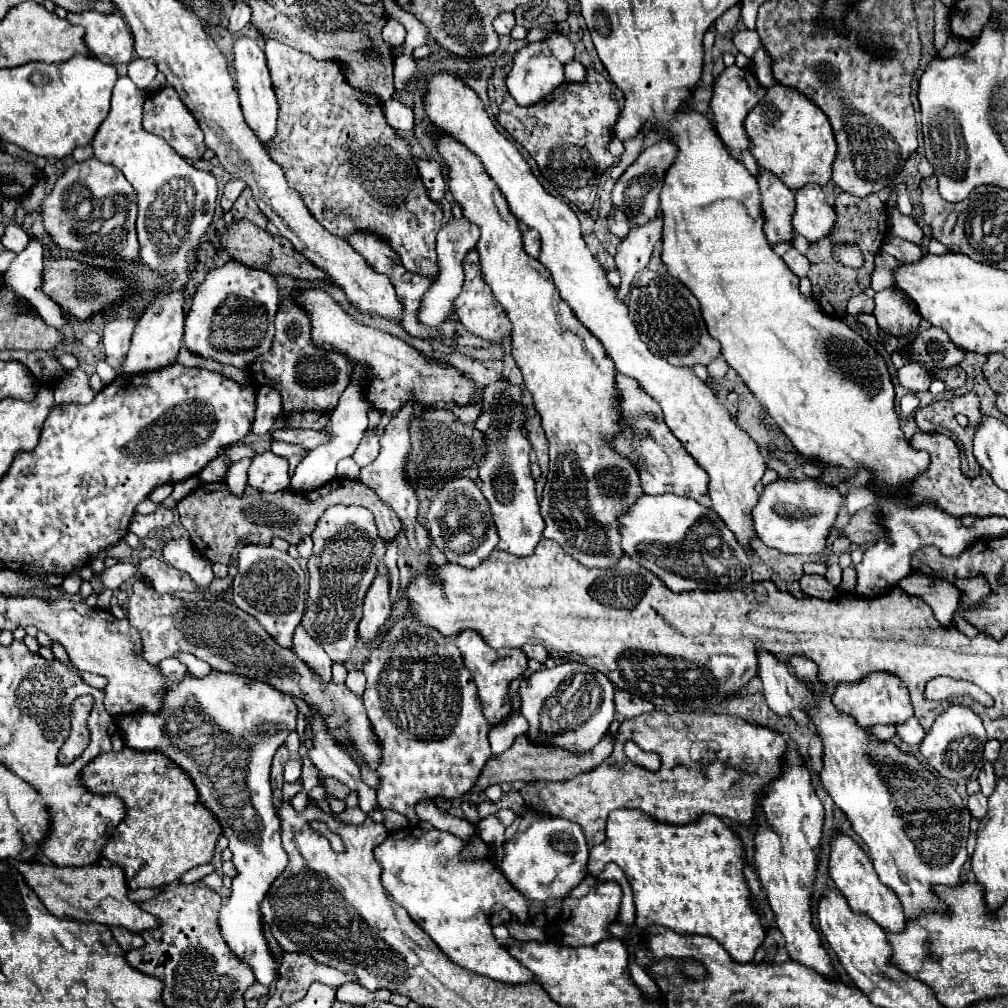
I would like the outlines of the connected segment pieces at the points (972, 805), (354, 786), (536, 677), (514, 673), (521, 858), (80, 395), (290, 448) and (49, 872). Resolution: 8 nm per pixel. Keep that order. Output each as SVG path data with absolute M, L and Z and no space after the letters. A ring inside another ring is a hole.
M982 793L970 795L970 799L968 799L968 811L970 811L972 817L982 819L986 815L986 811L988 811L988 799Z
M314 713L310 717L312 717L312 731L314 731L314 749L310 749L308 757L318 767L320 775L334 777L342 781L344 785L348 785L352 791L356 791L360 809L364 813L380 811L378 801L376 801L376 789L368 787L362 781L360 769L354 763L354 759L346 751L342 751L334 743L334 739L330 739L330 735L326 735L326 727L322 727L322 721Z
M570 661L532 673L522 681L520 697L522 715L530 725L528 737L534 739L534 743L552 743L568 751L588 751L604 737L614 721L614 685L604 673L584 663ZM562 685L566 685L566 689L562 689Z
M462 631L456 637L456 645L458 645L458 649L464 655L466 667L472 671L472 677L474 677L474 683L478 687L478 695L480 695L482 711L484 711L486 719L492 725L500 723L504 717L508 717L512 713L512 703L510 703L508 689L510 689L510 683L528 669L528 657L526 657L526 653L522 649L504 649L504 651L492 649L482 639L482 635L476 633L476 631Z
M524 811L518 831L504 843L500 855L500 869L514 889L530 901L548 901L562 899L584 879L588 843L578 823L536 811Z
M68 371L66 379L58 383L54 389L56 403L66 405L66 403L78 403L78 405L88 405L94 399L94 391L88 385L88 375L82 371Z
M274 441L272 443L272 453L288 459L288 463L290 463L290 475L294 473L296 465L306 457L306 449L304 447L290 445L290 443L282 443L282 441Z
M16 863L26 883L40 897L44 907L60 919L76 919L80 923L100 923L108 927L124 927L132 933L144 933L160 927L160 919L142 911L128 899L128 885L124 871L116 865L90 867L56 867L42 863Z

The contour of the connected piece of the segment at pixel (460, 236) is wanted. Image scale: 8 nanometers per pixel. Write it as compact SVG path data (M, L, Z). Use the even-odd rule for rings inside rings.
M450 219L446 227L440 229L438 233L438 277L434 279L432 287L424 293L418 309L418 323L426 327L442 327L442 323L452 315L454 299L462 291L464 285L464 255L474 249L474 243L478 241L478 227L474 227L470 221L462 219Z

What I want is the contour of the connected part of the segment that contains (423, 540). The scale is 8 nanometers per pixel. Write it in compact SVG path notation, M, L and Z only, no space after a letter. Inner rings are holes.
M412 401L402 403L402 407L392 415L390 423L386 425L386 429L384 429L384 433L380 437L380 455L378 455L378 459L372 465L360 469L360 481L364 485L368 485L386 505L394 507L396 515L402 521L402 531L406 533L410 549L414 553L422 553L430 545L430 537L428 537L428 529L418 521L418 497L416 497L416 489L408 481L408 475L406 475L406 461L408 461L408 455L410 455L410 449L412 449L412 443L410 443L410 425L412 425L412 419L416 417L414 407L416 405Z

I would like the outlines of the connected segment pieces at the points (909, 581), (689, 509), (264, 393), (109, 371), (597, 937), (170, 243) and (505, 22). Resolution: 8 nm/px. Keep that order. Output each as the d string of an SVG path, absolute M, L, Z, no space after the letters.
M908 575L898 585L904 587L906 593L924 599L932 607L934 617L940 625L948 627L952 623L954 611L960 603L960 591L952 583L946 583L942 579L930 579L928 575Z
M642 495L638 497L630 509L618 515L620 535L622 535L622 551L640 563L644 569L654 573L658 579L666 583L672 591L694 591L708 587L746 587L752 583L750 559L742 545L736 541L734 533L726 527L726 523L714 515L712 509L698 505L690 497L678 495Z
M266 385L260 387L258 389L258 409L256 409L256 419L252 423L252 433L266 435L274 427L280 411L282 411L280 393Z
M100 361L97 364L96 373L105 385L111 383L116 377L115 370L112 369L105 361Z
M606 881L596 885L588 895L584 895L582 899L564 899L562 903L562 913L560 919L556 919L560 931L562 931L562 939L560 943L564 945L594 945L602 939L608 939L608 925L616 919L618 909L620 909L620 899L622 899L622 889L616 881Z
M120 77L116 81L116 87L112 91L112 107L108 117L102 121L98 133L94 135L92 147L94 147L94 157L102 163L110 163L120 167L124 177L132 183L132 187L138 193L138 241L140 241L140 259L150 267L152 273L162 277L162 283L158 285L156 301L152 301L142 317L136 323L130 351L127 352L122 363L123 373L131 375L144 372L149 369L156 369L176 361L178 349L182 343L184 335L184 295L186 295L186 285L192 279L192 271L198 265L198 255L196 249L202 241L202 237L208 233L208 227L214 217L216 209L216 179L208 171L196 169L190 161L182 159L172 147L168 147L162 139L156 135L150 135L142 127L142 105L146 101L146 91L138 89L130 77Z
M506 11L498 13L498 15L494 17L494 21L492 21L492 27L494 27L496 33L508 35L508 33L512 31L512 27L514 27L514 13L506 13Z

